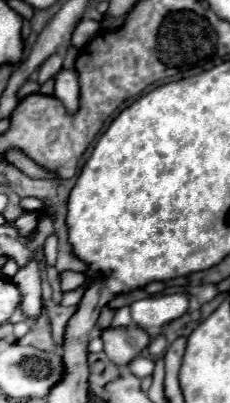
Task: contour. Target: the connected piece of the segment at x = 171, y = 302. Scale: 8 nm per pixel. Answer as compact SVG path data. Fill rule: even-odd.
M175 293L175 295L159 295L159 297L147 297L141 301L135 301L131 305L131 319L141 329L151 327L163 327L169 321L181 317L187 311L187 295Z

